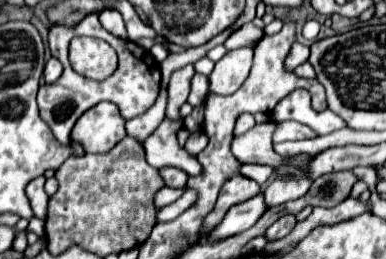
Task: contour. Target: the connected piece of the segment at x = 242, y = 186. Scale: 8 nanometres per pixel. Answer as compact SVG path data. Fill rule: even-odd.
M241 174L233 176L231 180L227 180L225 186L221 188L221 194L219 194L219 200L217 200L213 212L205 218L205 224L203 224L203 230L201 230L201 238L223 220L225 212L231 206L235 206L239 202L245 202L245 200L253 198L255 194L259 194L259 184L255 180L251 180L247 176L241 176Z

